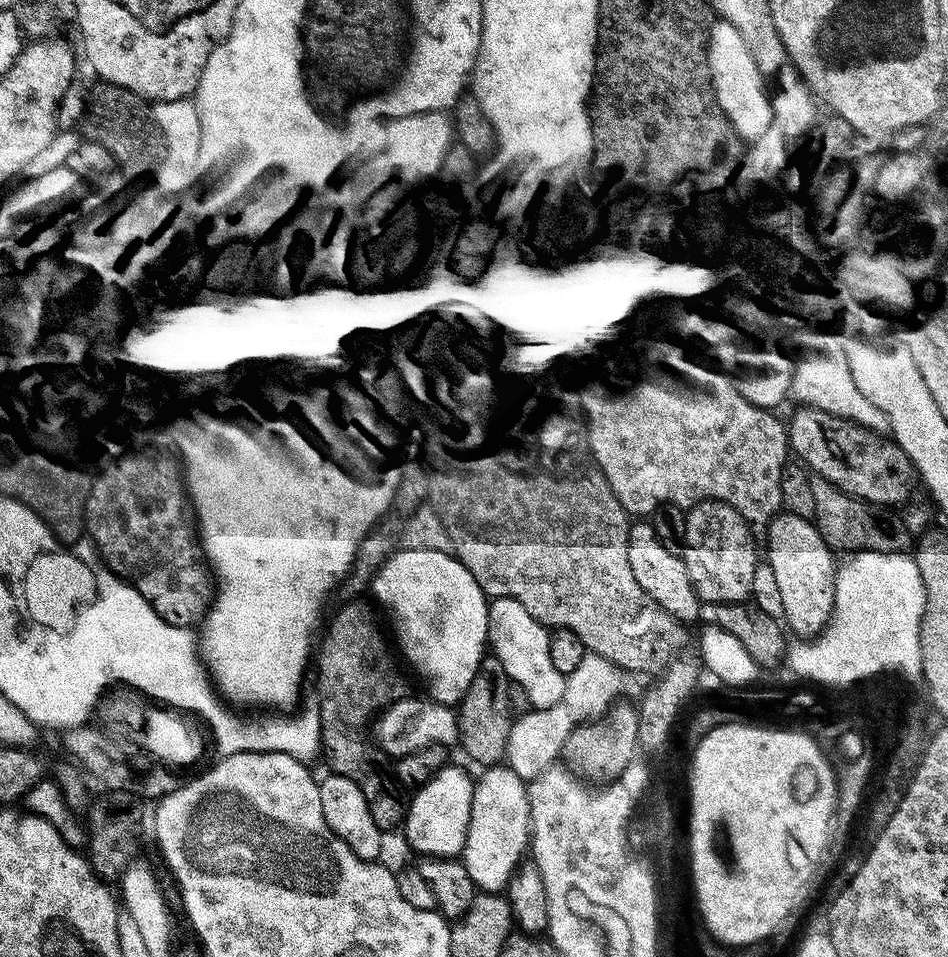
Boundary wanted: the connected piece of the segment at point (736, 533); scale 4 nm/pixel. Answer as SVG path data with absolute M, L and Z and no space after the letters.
M702 500L687 509L682 555L696 597L705 605L742 604L751 597L750 586L758 563L752 535L753 529L738 512L721 500Z

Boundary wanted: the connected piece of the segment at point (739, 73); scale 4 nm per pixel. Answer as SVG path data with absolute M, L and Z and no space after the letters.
M713 19L712 29L708 35L708 75L712 78L712 93L716 95L720 109L724 111L724 116L728 123L732 125L732 131L737 137L740 136L745 142L751 142L757 136L762 135L768 129L768 123L772 120L772 101L770 92L764 89L766 76L760 72L755 65L754 58L746 50L745 43L735 27L724 19Z

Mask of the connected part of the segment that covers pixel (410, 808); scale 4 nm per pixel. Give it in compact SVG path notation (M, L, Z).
M449 770L427 781L421 792L416 792L405 803L404 813L398 827L400 844L415 858L424 860L459 861L466 846L466 834L470 830L469 773Z

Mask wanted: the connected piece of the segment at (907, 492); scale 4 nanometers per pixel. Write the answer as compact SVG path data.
M800 406L797 409L786 420L788 446L791 455L809 473L826 478L826 482L846 495L855 500L865 500L868 504L904 504L911 498L912 483L918 480L916 469L895 440L880 440L884 438L826 410L811 406Z

